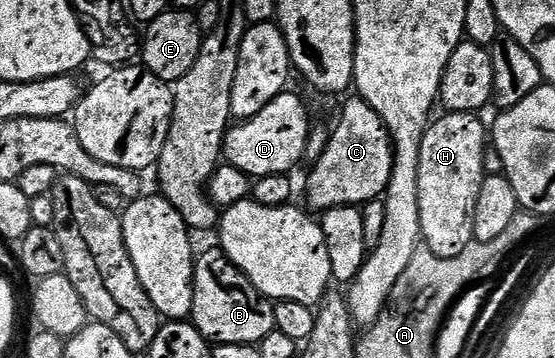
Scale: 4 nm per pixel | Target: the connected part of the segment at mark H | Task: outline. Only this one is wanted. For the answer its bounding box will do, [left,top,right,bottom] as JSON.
[419,111,487,257]

